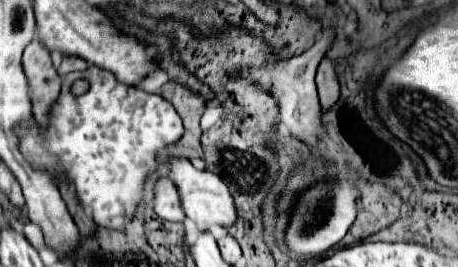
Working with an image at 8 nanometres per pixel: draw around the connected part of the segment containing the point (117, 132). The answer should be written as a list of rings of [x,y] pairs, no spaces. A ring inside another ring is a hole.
[[[88,66],[88,70],[72,72],[64,78],[62,92],[56,106],[52,108],[52,120],[46,132],[42,132],[34,120],[32,126],[28,126],[28,130],[18,130],[22,138],[20,150],[24,152],[28,162],[32,162],[32,166],[36,168],[48,168],[54,182],[58,182],[56,172],[68,174],[76,188],[78,200],[92,210],[94,222],[98,226],[116,226],[116,230],[124,230],[128,218],[132,218],[132,212],[142,196],[144,180],[148,172],[154,168],[154,158],[158,154],[156,150],[162,150],[166,144],[176,142],[182,136],[182,132],[182,120],[168,100],[164,100],[158,94],[120,84],[112,72],[96,66]],[[78,78],[90,82],[90,90],[82,96],[72,94],[72,84]]]

